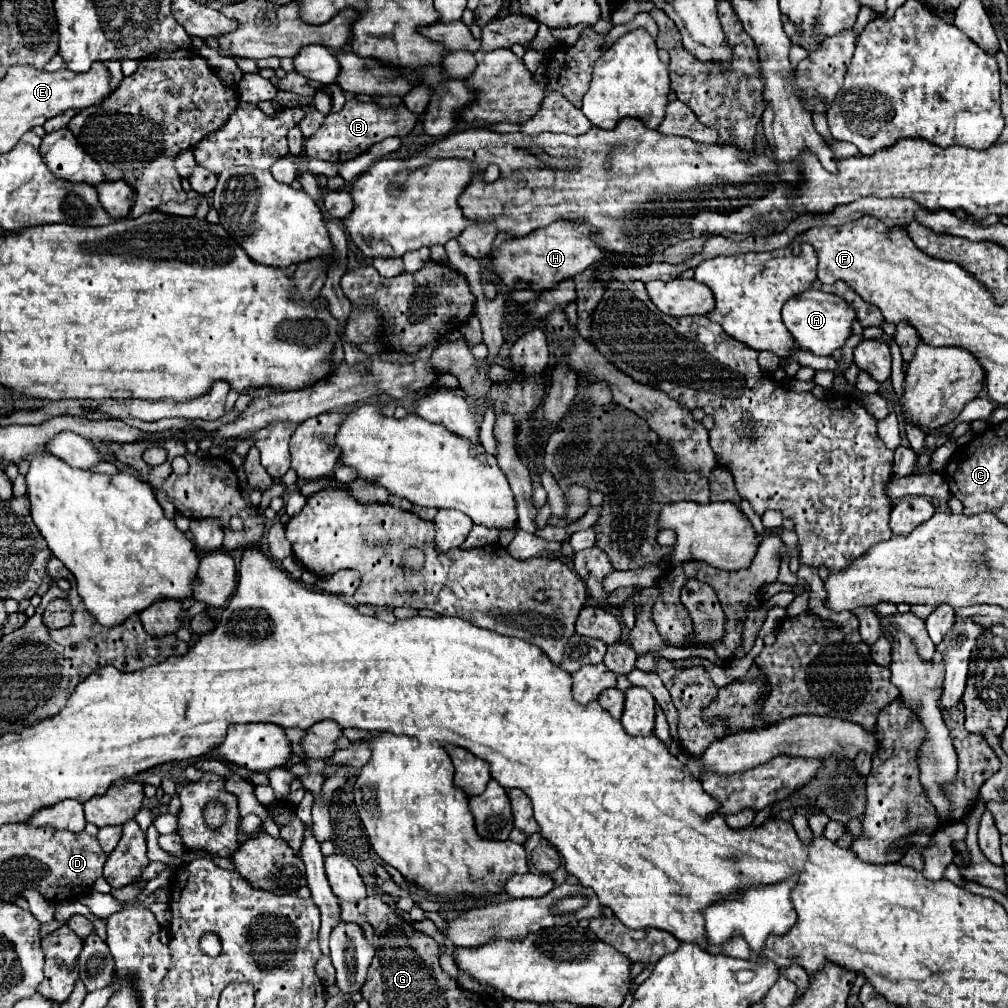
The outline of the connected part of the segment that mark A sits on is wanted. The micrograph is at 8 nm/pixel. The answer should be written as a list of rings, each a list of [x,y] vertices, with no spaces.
[[[810,288],[808,292],[794,296],[782,308],[782,320],[788,332],[798,342],[798,346],[818,356],[830,356],[832,352],[840,350],[844,342],[852,336],[852,324],[856,318],[858,318],[856,310],[848,306],[840,296],[824,294],[822,290],[816,288]]]

